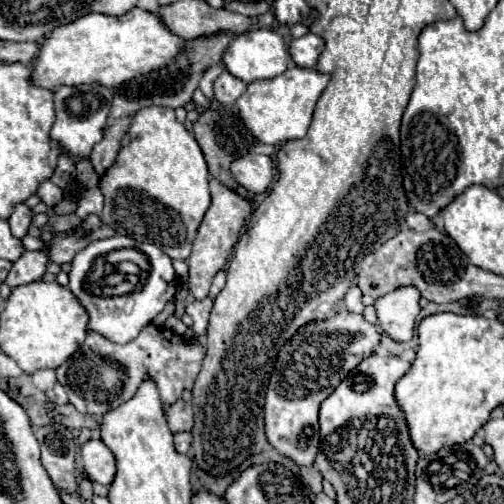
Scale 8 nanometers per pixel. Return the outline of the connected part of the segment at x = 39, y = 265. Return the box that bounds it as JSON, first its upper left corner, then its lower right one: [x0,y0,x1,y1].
[5,251,49,289]

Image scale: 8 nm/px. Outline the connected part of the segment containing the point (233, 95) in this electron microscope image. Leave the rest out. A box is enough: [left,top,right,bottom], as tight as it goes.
[213,69,245,105]

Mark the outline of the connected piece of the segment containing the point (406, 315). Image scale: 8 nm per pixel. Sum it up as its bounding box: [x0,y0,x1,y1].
[375,287,419,341]

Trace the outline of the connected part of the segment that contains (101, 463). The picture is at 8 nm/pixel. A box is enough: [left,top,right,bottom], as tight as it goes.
[81,439,115,485]

